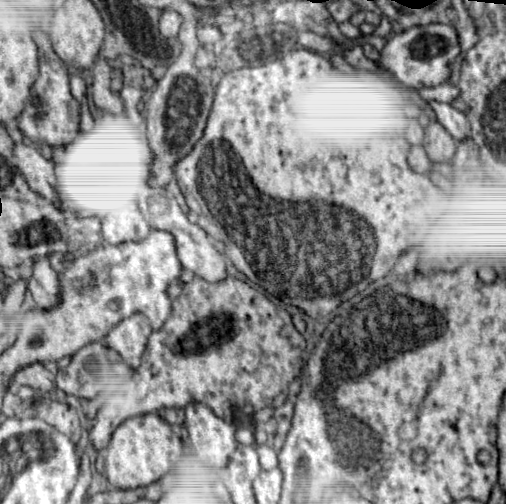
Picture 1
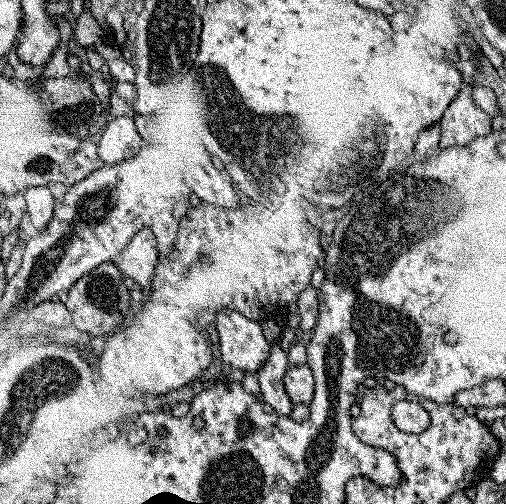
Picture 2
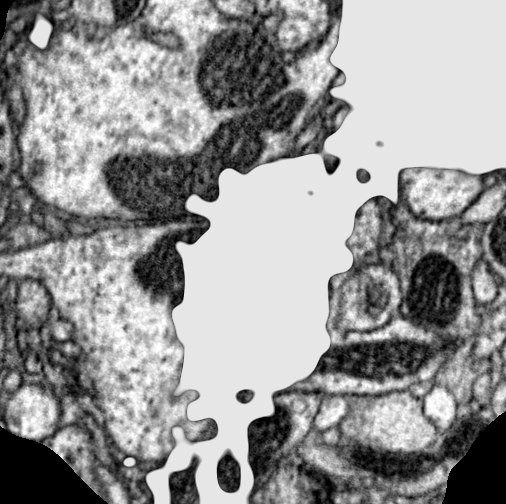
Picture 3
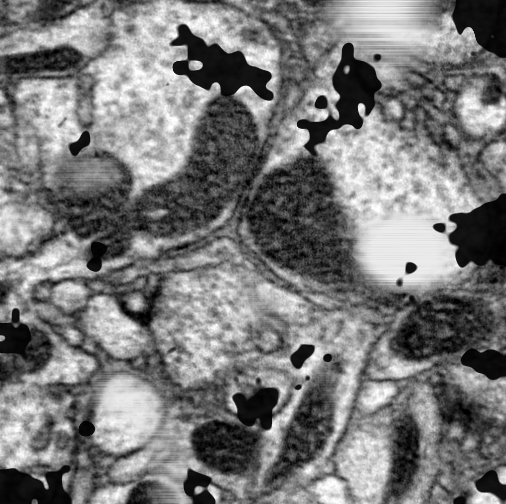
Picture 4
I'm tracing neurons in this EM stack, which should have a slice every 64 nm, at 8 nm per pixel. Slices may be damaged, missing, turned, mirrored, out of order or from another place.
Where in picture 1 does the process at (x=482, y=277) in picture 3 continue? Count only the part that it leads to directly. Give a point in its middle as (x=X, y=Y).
(x=37, y=377)

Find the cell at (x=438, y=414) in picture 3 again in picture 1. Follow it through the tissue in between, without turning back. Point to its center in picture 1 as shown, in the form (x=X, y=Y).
(x=44, y=288)

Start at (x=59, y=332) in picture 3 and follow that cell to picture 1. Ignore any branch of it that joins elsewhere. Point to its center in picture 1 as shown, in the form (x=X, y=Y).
(x=417, y=157)

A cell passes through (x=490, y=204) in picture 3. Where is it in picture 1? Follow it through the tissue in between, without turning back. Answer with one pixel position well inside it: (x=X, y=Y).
(x=227, y=346)

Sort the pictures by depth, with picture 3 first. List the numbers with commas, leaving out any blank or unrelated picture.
3, 4, 2, 1

